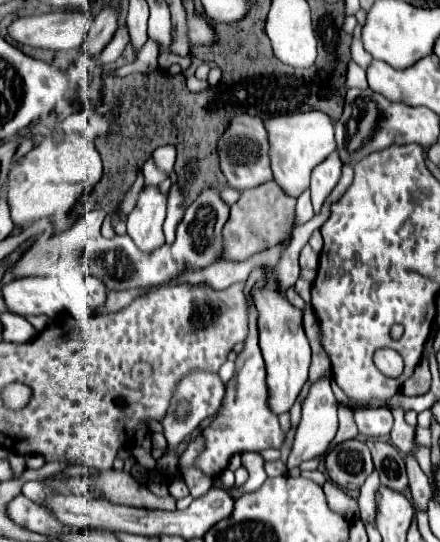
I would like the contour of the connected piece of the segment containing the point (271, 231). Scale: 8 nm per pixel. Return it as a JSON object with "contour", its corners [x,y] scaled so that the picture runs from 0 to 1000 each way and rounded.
{"contour":[[[605,336],[582,347],[555,351],[545,369],[527,380],[523,402],[509,413],[505,469],[582,469],[632,450],[632,443],[655,443],[664,406],[668,406],[673,369],[650,362],[627,336]]]}

